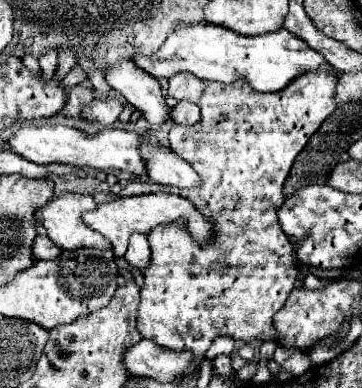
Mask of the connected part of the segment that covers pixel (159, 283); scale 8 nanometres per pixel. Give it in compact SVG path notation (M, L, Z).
M319 70L319 74L303 74L303 78L297 78L295 82L291 82L291 86L287 86L287 90L275 92L275 94L259 94L255 90L251 90L251 86L247 86L247 82L233 82L233 84L221 84L221 82L205 82L205 92L199 100L199 108L201 108L201 120L193 126L181 126L181 124L173 124L171 132L169 132L169 144L171 150L177 152L181 158L187 158L187 162L197 170L197 174L201 176L201 186L195 190L181 190L181 196L187 198L189 202L195 204L195 208L213 222L215 226L215 240L211 244L197 244L191 234L187 234L185 226L179 224L171 224L171 226L157 226L155 230L151 230L149 244L151 244L151 264L145 270L145 286L141 288L141 304L139 304L139 316L137 316L137 330L141 332L143 338L153 340L159 346L165 348L173 348L173 350L191 350L195 354L195 362L201 364L205 358L205 350L209 348L209 344L219 338L219 336L231 336L233 340L243 340L243 342L251 342L251 340L277 340L275 338L275 328L273 328L273 316L283 308L289 292L293 290L293 284L297 280L297 266L293 262L293 246L291 242L287 242L287 236L283 234L279 220L277 220L277 210L283 204L283 182L293 166L295 156L303 150L303 146L307 144L307 140L319 130L319 126L333 114L333 110L337 108L335 102L335 86L337 86L337 78L331 78L331 74L327 74L327 70Z

